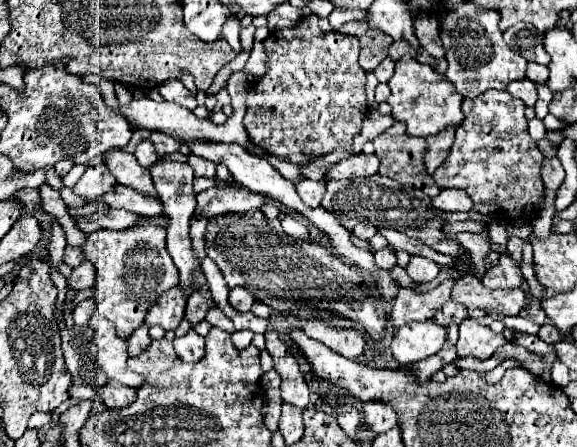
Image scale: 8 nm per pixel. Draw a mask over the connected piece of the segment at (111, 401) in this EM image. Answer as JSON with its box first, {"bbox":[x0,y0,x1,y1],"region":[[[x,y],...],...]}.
{"bbox":[102,380,136,408],"region":[[[110,380],[104,388],[102,388],[102,398],[106,408],[126,408],[136,400],[136,390],[128,388],[120,382]]]}

